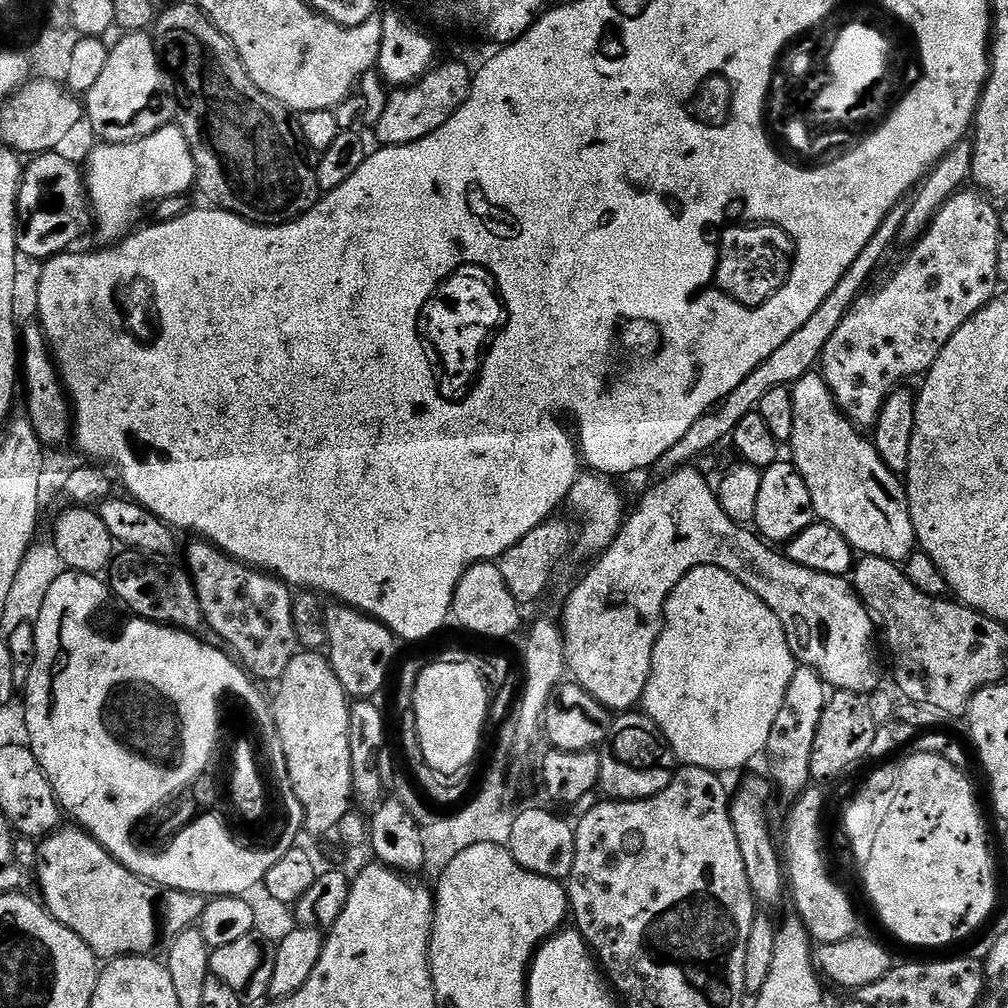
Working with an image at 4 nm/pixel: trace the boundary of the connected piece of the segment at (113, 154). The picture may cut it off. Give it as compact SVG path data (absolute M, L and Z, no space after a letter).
M179 126L160 128L141 140L131 140L125 144L97 143L86 161L86 191L94 217L95 231L100 231L104 242L119 242L141 223L140 211L149 204L175 196L184 196L193 191L196 183L194 154L186 142L186 134Z

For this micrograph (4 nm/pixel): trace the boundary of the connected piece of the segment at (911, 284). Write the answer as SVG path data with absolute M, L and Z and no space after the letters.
M976 190L968 191L955 192L946 202L946 206L942 206L942 210L938 210L938 214L932 219L932 224L924 231L924 235L907 249L908 257L876 289L873 287L871 290L865 291L854 301L846 314L846 318L842 318L838 330L834 330L830 342L826 342L826 350L820 355L818 368L823 375L826 386L830 386L832 397L835 398L836 404L840 407L846 419L851 420L861 430L871 429L875 425L886 398L890 398L890 394L894 394L897 388L908 382L911 376L920 378L927 374L932 368L932 363L938 358L940 349L946 346L946 342L950 342L950 338L954 338L954 334L958 334L960 327L970 318L974 318L974 314L978 314L978 310L985 308L997 295L996 267L998 266L998 246L1002 239L1000 230L1001 213L992 205L995 203L987 195Z

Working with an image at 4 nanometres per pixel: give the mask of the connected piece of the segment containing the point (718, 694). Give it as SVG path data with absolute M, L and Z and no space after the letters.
M702 566L701 568L695 568L690 570L686 574L686 578L682 578L682 582L678 582L678 586L675 590L668 595L668 601L664 607L664 622L665 625L660 630L660 637L658 642L654 646L654 658L652 659L652 676L646 682L646 690L644 691L644 699L642 701L642 711L644 715L649 716L653 722L658 726L658 730L666 738L666 742L670 747L672 747L672 753L677 758L677 761L681 765L687 766L689 768L705 768L711 772L717 774L725 774L724 772L732 772L735 768L744 768L756 755L761 755L764 752L764 747L766 742L770 742L770 729L774 726L774 718L778 715L778 710L782 707L782 698L786 698L786 686L790 686L790 678L794 678L794 670L798 666L798 661L795 656L792 655L790 650L790 642L788 641L788 635L786 630L782 626L782 622L778 622L778 614L774 614L770 610L770 606L766 606L766 602L762 602L762 598L758 598L758 594L754 594L750 590L746 590L746 586L742 586L742 582L738 582L738 578L734 578L730 574L726 574L726 570L721 568L715 568L714 566Z

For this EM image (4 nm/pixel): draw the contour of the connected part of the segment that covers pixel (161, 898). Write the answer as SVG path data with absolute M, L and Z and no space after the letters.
M61 826L39 841L40 858L34 875L40 879L39 895L48 913L74 930L101 961L117 956L152 956L199 921L205 897L174 892L134 875L89 832L71 827Z

